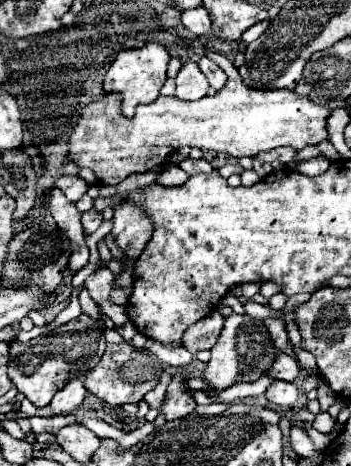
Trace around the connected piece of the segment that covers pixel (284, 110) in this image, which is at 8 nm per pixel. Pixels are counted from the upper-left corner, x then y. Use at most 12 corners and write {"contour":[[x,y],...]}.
{"contour":[[228,82],[186,102],[88,104],[70,158],[102,184],[194,146],[234,158],[328,138],[332,108]]}

